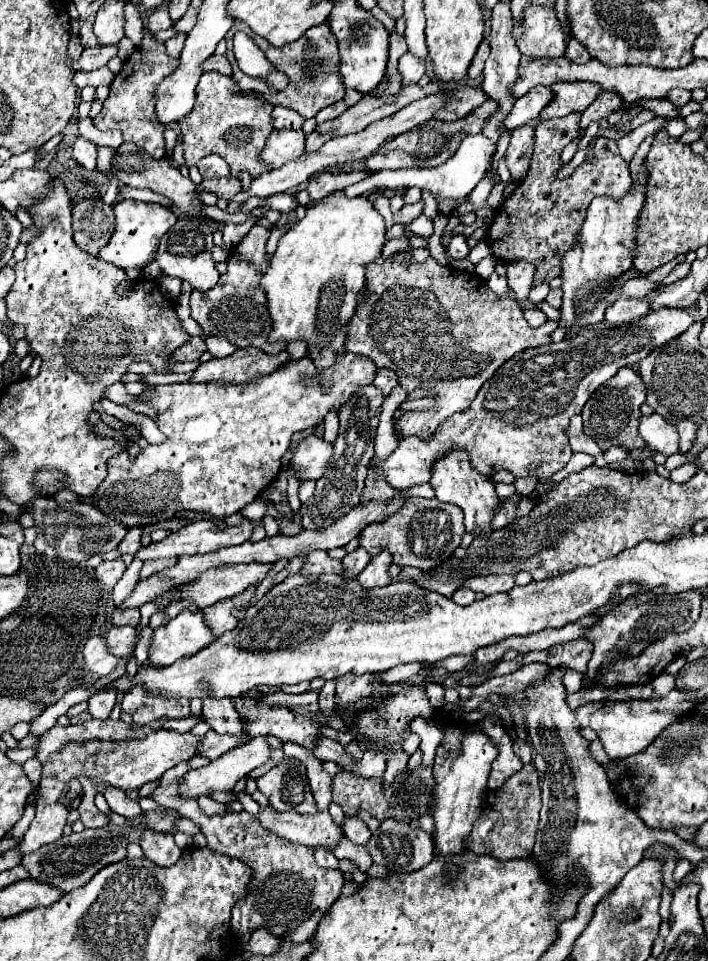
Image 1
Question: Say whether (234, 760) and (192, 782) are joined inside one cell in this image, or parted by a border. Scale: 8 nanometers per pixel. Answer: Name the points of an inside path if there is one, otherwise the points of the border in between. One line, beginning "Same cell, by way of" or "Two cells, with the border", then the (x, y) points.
Same cell, by way of (213, 769)

